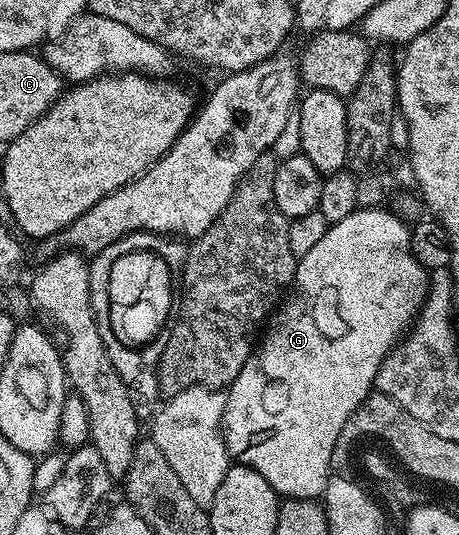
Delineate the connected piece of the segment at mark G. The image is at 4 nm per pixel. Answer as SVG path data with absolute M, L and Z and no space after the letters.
M384 209L353 210L351 214L344 216L344 220L333 223L324 232L323 238L313 246L308 256L297 259L292 289L288 297L269 319L268 329L261 335L260 345L251 353L244 368L240 368L240 376L236 376L236 380L228 387L226 407L222 417L222 439L226 450L237 465L247 466L260 472L260 476L264 476L264 480L268 480L271 488L283 499L321 499L322 493L326 491L326 482L332 476L330 464L332 448L336 448L336 440L344 424L360 409L366 397L375 389L380 364L386 359L391 349L398 345L403 335L413 327L418 315L422 312L422 307L426 305L426 293L430 290L430 275L418 263L416 256L410 250L411 227L393 209L390 209L391 211Z

